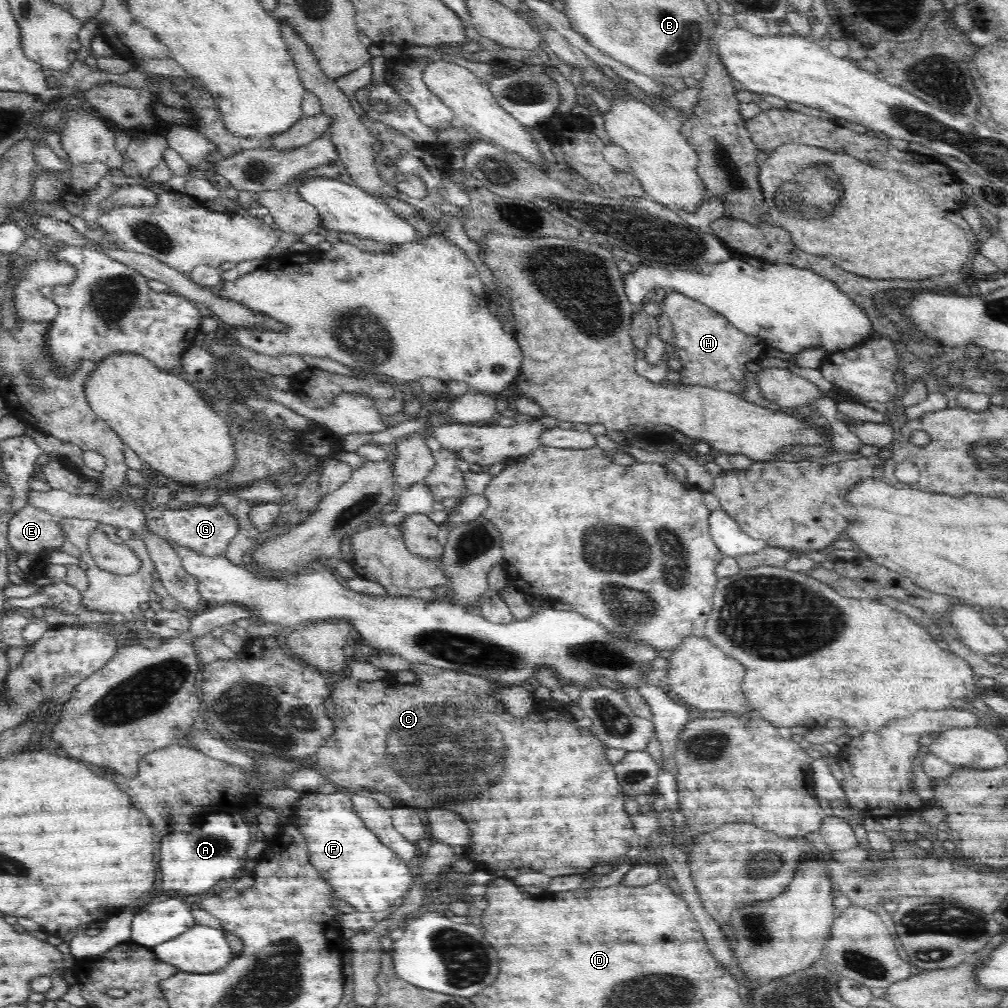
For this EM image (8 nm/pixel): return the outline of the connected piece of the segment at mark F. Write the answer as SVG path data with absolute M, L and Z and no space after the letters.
M350 792L304 793L298 800L292 820L297 820L299 830L306 838L309 849L308 860L320 872L321 878L332 889L336 898L348 902L360 912L380 912L393 909L394 902L401 902L413 883L413 876L406 863L390 848L386 847L378 836L374 835L354 811Z

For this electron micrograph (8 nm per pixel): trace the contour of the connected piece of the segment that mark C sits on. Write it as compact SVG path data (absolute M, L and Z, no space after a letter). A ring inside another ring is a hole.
M412 664L410 670L414 672L417 678L416 683L399 683L396 679L392 680L390 677L384 680L376 680L376 682L362 682L348 675L345 675L341 681L336 682L333 693L324 700L324 708L332 719L335 730L324 746L319 748L315 752L313 759L309 761L309 765L326 778L327 782L340 784L346 790L361 789L366 793L371 791L383 792L392 798L396 804L412 809L420 808L429 811L430 809L442 807L460 814L464 823L467 824L468 829L472 832L472 843L469 843L469 846L466 847L466 858L475 862L479 867L492 871L493 874L498 874L498 876L502 876L502 870L510 870L510 868L514 868L514 870L518 870L518 868L532 868L532 870L554 868L556 872L544 872L544 874L550 874L550 876L582 874L582 872L586 872L588 868L592 868L596 864L614 862L616 858L624 856L630 848L639 846L639 835L632 825L630 816L624 812L625 794L622 792L622 787L618 782L614 765L607 761L605 755L608 746L593 736L590 728L583 729L579 726L576 728L576 720L573 720L569 711L564 710L560 714L556 714L554 718L544 718L540 707L535 705L533 713L518 719L512 717L512 714L504 709L504 705L490 695L492 691L504 687L501 684L497 684L497 682L492 682L487 678L480 678L474 674L466 674L459 670L442 670L427 664ZM528 810L534 810L544 818L542 820L544 832L536 824L532 824L528 820L532 816L532 814L528 814Z

